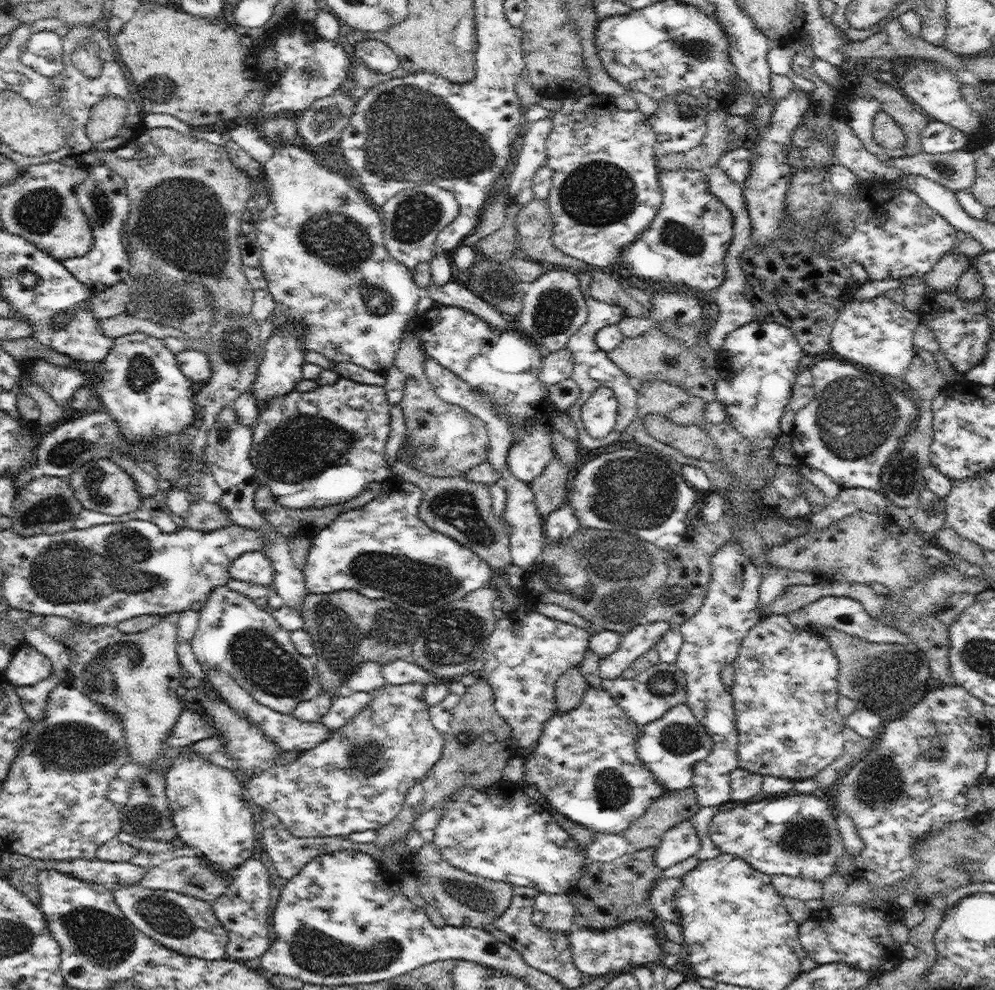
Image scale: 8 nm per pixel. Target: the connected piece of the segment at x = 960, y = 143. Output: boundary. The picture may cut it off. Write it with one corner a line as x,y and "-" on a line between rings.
931,120
921,137
921,147
928,154
952,152
968,148
966,134
944,122

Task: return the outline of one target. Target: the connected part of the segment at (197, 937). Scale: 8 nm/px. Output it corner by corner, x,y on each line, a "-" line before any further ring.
139,883
109,887
125,918
139,931
166,948
188,957
206,960
220,960
227,957
225,948
229,943
228,933
218,921
213,906
208,901
173,890
154,890

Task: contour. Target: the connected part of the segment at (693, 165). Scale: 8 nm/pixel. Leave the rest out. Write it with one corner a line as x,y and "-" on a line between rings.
708,110
707,131
701,144
686,152
657,157
659,167
665,170
707,171
717,165
718,160
728,152
731,129
726,125
727,116
726,110

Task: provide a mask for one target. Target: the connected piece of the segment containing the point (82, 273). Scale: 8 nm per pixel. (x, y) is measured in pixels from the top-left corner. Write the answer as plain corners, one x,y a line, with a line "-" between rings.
101,163
86,166
88,177
76,187
74,196
80,210
87,216
92,230
92,248
80,257
69,258
61,263
83,284
94,292
102,292
120,281
130,280
130,256
122,231
125,228
130,204
126,182

